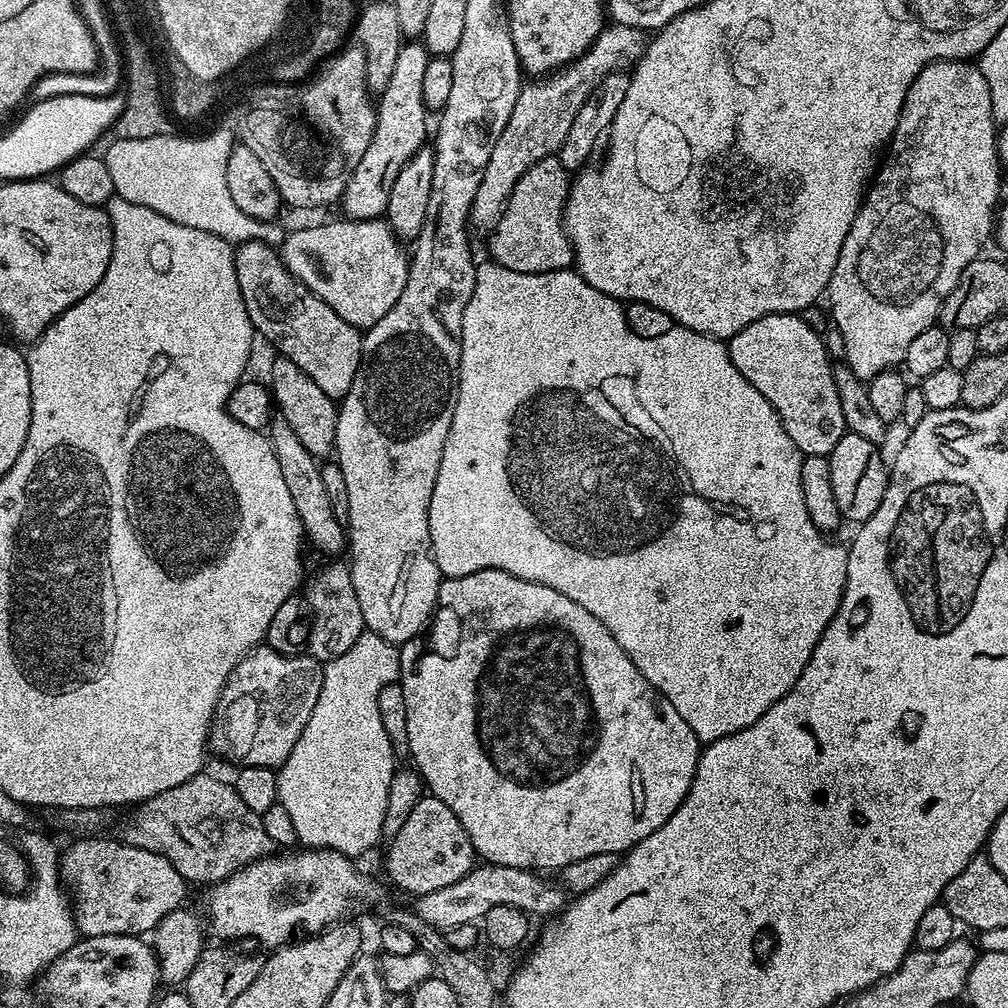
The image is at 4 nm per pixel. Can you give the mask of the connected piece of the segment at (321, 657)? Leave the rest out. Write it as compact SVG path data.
M328 562L304 586L311 616L307 649L321 663L328 663L350 650L366 630L354 582L349 567L340 562Z

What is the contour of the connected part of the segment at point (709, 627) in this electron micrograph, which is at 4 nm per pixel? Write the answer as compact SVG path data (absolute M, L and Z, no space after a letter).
M483 262L476 265L476 281L474 282L474 294L470 294L470 302L466 302L466 310L462 314L462 338L460 339L460 381L456 391L456 405L454 406L454 418L450 422L450 434L446 438L446 446L442 450L442 462L438 466L438 478L434 482L434 494L430 498L430 542L432 543L432 557L436 560L441 577L451 578L453 576L465 576L474 574L478 570L493 568L514 574L523 580L538 582L558 590L558 594L566 594L570 602L578 602L582 610L590 610L610 634L614 634L614 642L626 650L630 662L638 666L642 678L650 682L659 692L686 718L686 726L694 730L694 734L700 740L701 745L713 744L718 738L726 738L730 734L740 732L746 726L758 722L774 702L778 702L795 688L802 670L810 662L814 654L814 646L822 638L826 626L834 618L838 606L842 602L842 594L846 586L846 566L848 565L848 553L841 550L836 552L832 544L828 544L829 537L810 522L810 514L806 514L806 498L802 498L802 462L804 456L790 442L790 434L786 434L786 426L778 418L774 406L738 374L738 366L730 362L727 343L723 339L715 336L704 336L700 332L695 332L689 328L673 326L668 329L666 334L661 334L658 338L640 338L631 332L627 324L627 314L625 305L619 300L615 300L610 294L602 294L602 290L594 290L590 282L586 282L580 277L580 273L575 270L563 268L557 272L543 272L542 274L522 274L518 270L506 270L506 266L495 262Z

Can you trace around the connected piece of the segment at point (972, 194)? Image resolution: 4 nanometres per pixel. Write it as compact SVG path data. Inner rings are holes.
M937 60L935 64L928 64L922 70L922 74L918 74L918 78L914 78L906 94L902 114L898 118L896 134L890 141L892 157L889 160L887 157L883 161L882 167L874 177L875 183L867 189L866 199L850 226L850 234L846 234L846 242L842 242L842 250L834 266L834 274L826 289L830 320L834 328L840 331L840 344L844 347L843 363L847 364L850 370L854 370L854 374L860 380L867 382L878 374L903 365L910 342L914 342L914 338L918 338L922 330L933 327L937 323L940 308L944 305L944 300L950 294L950 290L954 290L962 270L981 255L980 247L987 242L988 236L990 240L993 235L994 217L997 215L998 201L1001 199L999 196L1000 174L1002 174L999 155L996 152L997 131L998 121L992 116L990 106L990 86L986 86L986 78L982 78L980 69L975 63L962 60Z

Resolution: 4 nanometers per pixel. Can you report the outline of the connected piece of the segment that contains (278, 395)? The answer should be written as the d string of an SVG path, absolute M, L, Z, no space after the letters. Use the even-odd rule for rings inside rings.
M282 355L275 357L272 364L272 393L275 407L278 409L279 419L285 420L298 434L302 446L310 450L310 454L317 458L331 457L336 446L336 414L338 411L337 401L331 400L327 394L319 388L302 369L290 358Z

